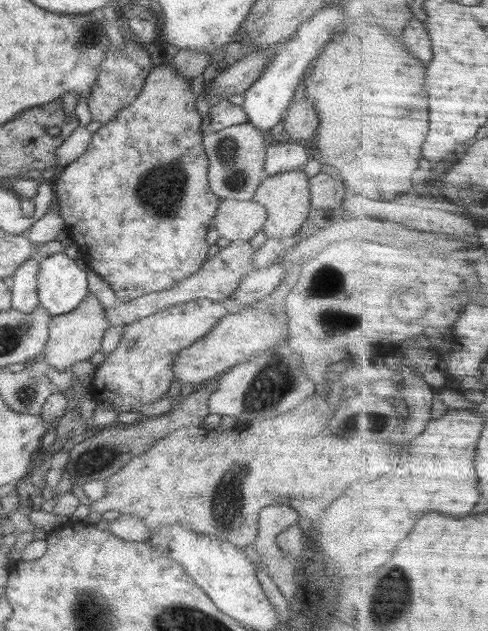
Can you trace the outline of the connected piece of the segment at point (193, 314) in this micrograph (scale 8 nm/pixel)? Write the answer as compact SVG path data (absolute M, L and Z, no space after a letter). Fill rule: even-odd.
M197 298L192 301L183 302L167 309L160 309L154 314L142 317L130 324L122 325L123 334L118 347L104 360L97 365L92 373L92 383L90 383L89 393L98 402L106 402L116 410L118 414L122 412L135 412L140 404L152 404L161 399L168 392L172 382L174 382L174 371L172 364L177 360L177 353L196 340L206 336L208 331L220 321L224 315L228 314L230 307L221 302L208 298Z

